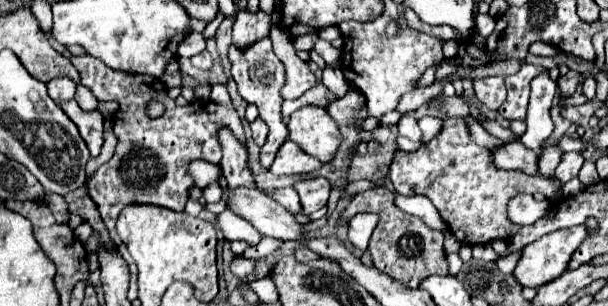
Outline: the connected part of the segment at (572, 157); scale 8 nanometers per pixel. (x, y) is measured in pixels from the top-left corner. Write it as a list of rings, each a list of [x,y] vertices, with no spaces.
[[[575,151],[565,152],[561,163],[559,163],[559,167],[557,167],[557,171],[555,171],[557,179],[559,179],[561,183],[567,183],[567,181],[576,178],[583,163],[584,158],[580,153]]]

